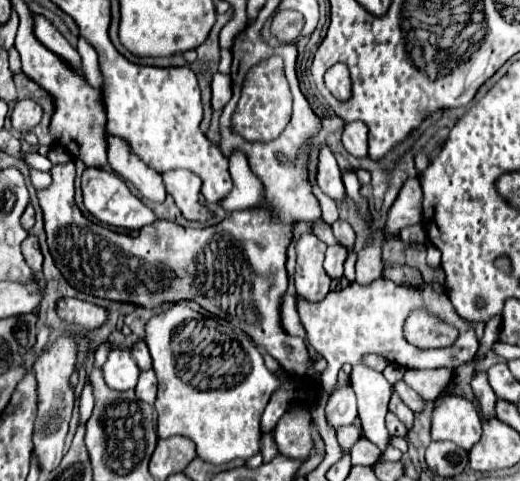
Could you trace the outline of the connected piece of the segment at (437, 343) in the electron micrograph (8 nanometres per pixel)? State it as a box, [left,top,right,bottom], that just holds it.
[404,312,458,348]

